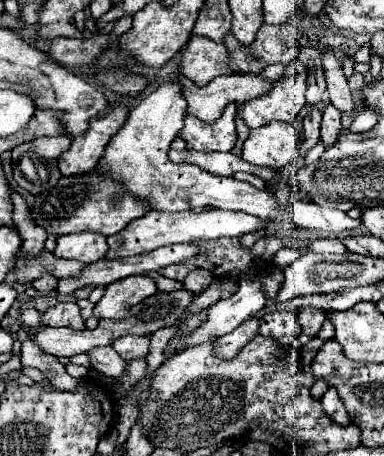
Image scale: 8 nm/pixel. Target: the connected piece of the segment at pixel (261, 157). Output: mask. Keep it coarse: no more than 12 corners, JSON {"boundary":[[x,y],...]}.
{"boundary":[[291,122],[251,128],[241,158],[283,168],[299,150]]}

